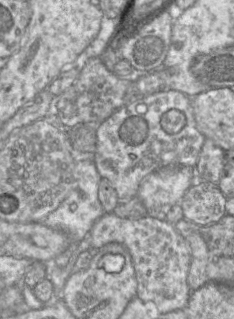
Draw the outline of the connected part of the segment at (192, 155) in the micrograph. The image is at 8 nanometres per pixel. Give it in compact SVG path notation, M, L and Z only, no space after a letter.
M177 90L159 91L125 104L101 124L96 126L96 151L94 163L101 178L106 179L122 201L137 196L141 181L150 173L169 166L197 164L206 137L198 130L194 118L191 98Z

